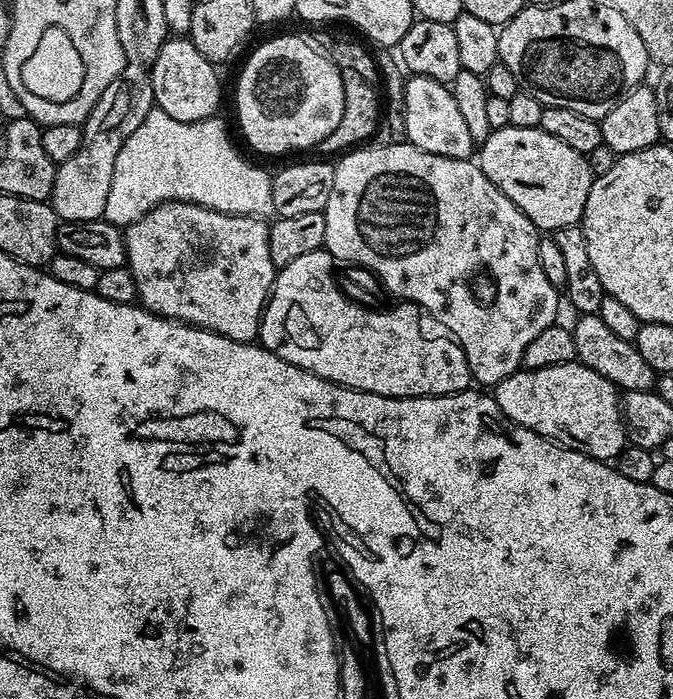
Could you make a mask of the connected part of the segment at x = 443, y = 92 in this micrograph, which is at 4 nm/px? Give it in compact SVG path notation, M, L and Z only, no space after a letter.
M409 75L407 79L404 84L404 132L408 135L405 136L407 143L430 154L469 159L474 152L474 141L458 110L458 102L454 102L451 87L425 76Z

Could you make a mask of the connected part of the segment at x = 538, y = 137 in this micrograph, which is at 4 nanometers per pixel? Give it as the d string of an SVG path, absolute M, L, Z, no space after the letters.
M493 128L478 148L482 174L530 218L541 233L551 234L559 228L580 224L584 219L586 194L593 182L588 157L561 139L539 128Z

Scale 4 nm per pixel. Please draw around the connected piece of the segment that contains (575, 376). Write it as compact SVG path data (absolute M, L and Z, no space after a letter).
M573 362L545 368L524 368L494 385L494 399L508 420L595 460L615 461L616 455L626 447L621 393L602 374L598 374L598 370L590 370L590 366L585 364Z

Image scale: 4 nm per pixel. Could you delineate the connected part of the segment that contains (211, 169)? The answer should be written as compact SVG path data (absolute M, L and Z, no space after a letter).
M153 107L118 151L103 219L127 226L171 200L189 200L226 214L264 218L272 212L272 176L240 157L220 118L178 122L178 118Z

